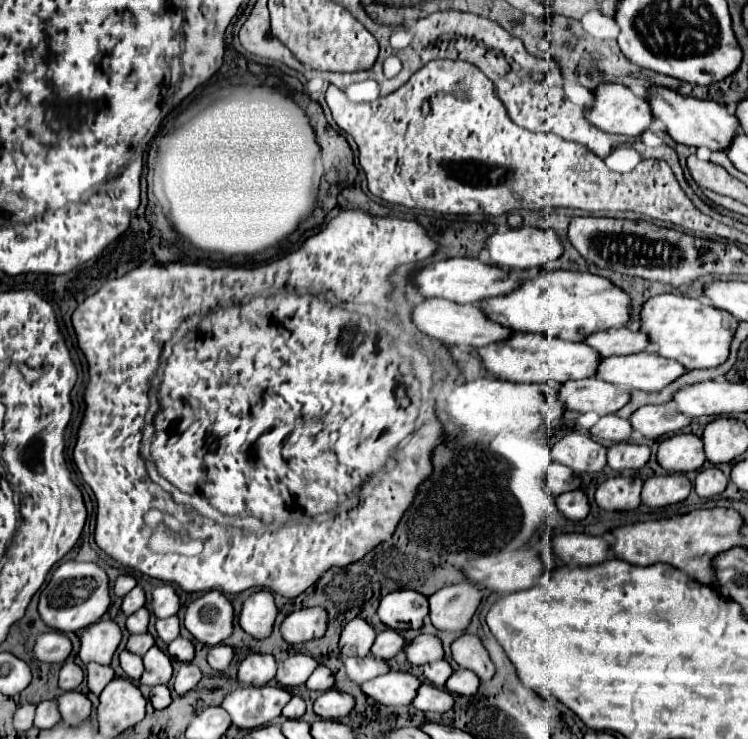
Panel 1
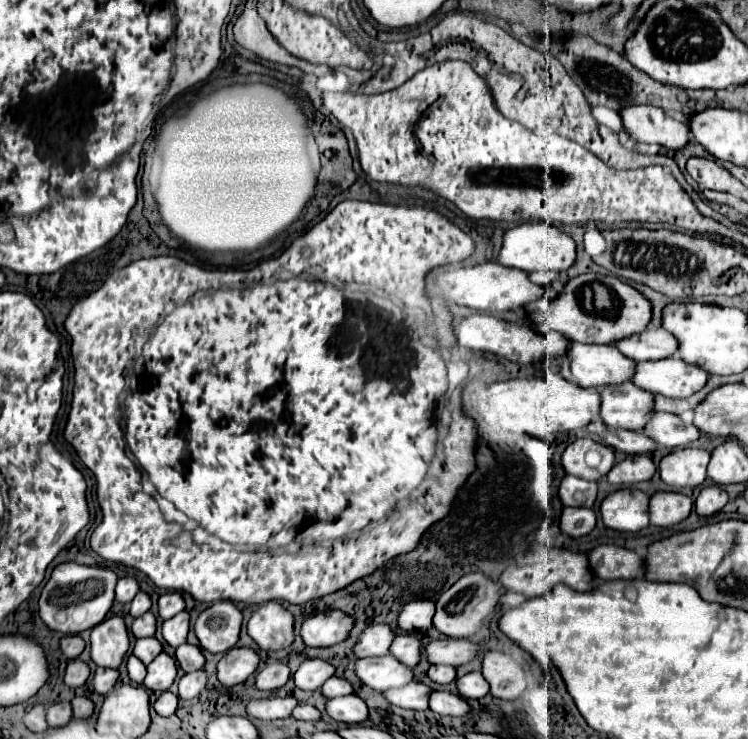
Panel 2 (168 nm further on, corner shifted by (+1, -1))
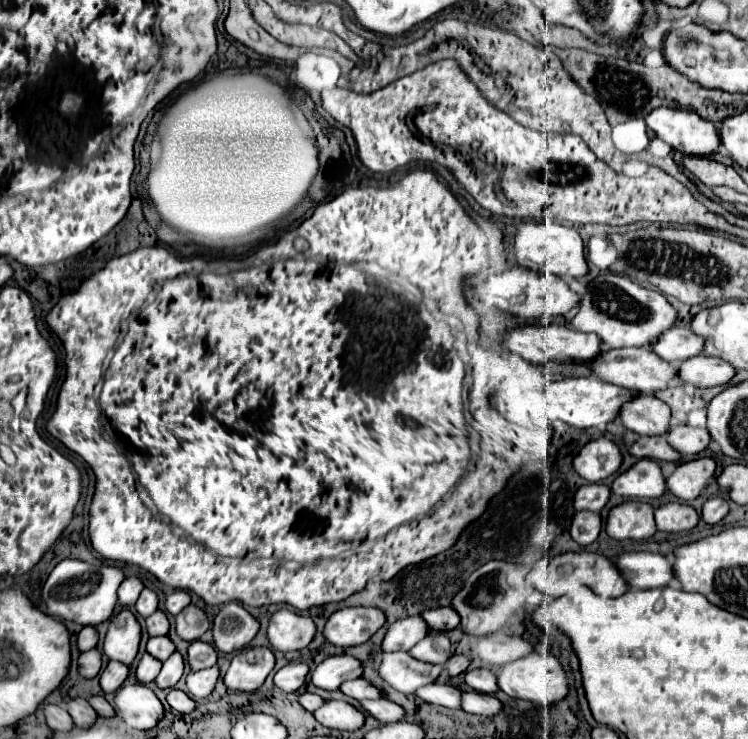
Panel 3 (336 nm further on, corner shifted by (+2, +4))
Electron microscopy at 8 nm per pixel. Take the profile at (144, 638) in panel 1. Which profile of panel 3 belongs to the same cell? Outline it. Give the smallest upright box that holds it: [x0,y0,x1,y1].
[146,636,174,660]

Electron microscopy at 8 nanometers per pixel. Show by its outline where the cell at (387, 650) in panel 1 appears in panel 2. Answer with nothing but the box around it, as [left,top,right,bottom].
[391,633,423,669]

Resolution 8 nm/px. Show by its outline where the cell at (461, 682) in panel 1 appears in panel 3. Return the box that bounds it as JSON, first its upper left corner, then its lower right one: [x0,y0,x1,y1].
[464,668,498,694]

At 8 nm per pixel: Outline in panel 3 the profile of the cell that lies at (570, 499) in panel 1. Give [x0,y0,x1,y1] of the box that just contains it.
[570,512,602,546]

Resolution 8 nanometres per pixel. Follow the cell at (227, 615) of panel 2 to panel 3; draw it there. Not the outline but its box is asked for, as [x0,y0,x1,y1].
[212,602,258,652]

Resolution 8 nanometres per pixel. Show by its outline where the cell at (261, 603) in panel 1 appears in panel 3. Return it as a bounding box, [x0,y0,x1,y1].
[266,608,316,652]

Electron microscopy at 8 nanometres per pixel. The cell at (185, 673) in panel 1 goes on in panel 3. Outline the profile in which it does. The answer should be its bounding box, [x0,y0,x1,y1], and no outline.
[186,666,218,698]

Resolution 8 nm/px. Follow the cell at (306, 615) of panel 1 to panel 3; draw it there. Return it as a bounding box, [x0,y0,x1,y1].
[322,608,384,646]

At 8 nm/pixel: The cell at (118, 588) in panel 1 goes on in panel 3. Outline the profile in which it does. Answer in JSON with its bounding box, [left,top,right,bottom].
[118,576,142,606]

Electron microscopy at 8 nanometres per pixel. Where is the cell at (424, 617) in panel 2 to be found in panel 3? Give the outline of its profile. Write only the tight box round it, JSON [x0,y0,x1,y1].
[420,608,458,632]

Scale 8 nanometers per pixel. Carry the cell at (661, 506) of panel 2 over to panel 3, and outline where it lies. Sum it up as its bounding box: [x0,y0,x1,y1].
[656,502,698,532]

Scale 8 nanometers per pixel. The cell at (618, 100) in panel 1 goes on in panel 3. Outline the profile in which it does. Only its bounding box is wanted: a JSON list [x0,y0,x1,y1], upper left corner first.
[646,106,720,156]

